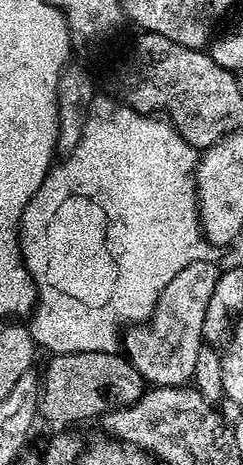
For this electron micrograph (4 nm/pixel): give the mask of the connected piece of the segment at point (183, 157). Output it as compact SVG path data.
M95 96L94 102L90 104L90 114L84 123L80 143L63 160L66 161L63 165L55 164L47 173L36 195L26 204L26 210L22 216L22 257L26 261L26 270L31 273L34 277L34 284L38 286L38 304L29 320L28 328L39 348L48 349L48 353L52 355L76 354L97 346L99 344L97 341L114 341L117 337L119 340L123 326L129 327L145 322L153 315L164 287L168 287L168 283L172 283L172 279L176 279L176 275L180 275L180 271L184 271L188 263L215 260L215 246L203 236L199 217L195 185L195 169L199 158L199 150L192 148L174 130L169 120L158 115L137 113L132 106L118 99L113 101L110 97Z

